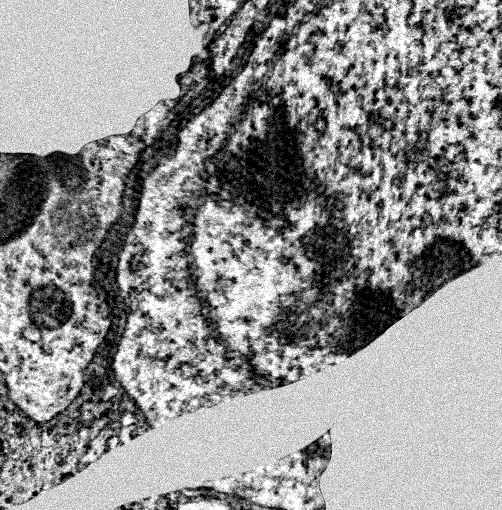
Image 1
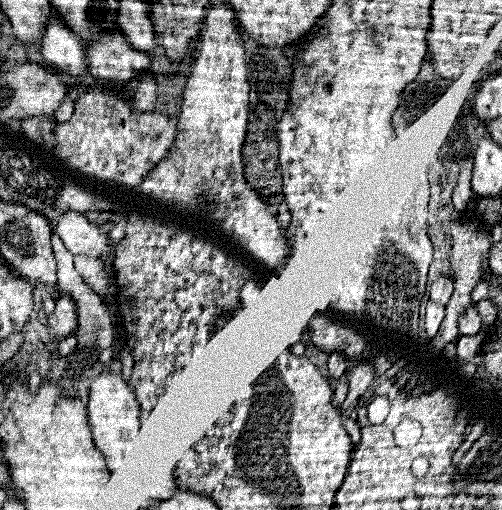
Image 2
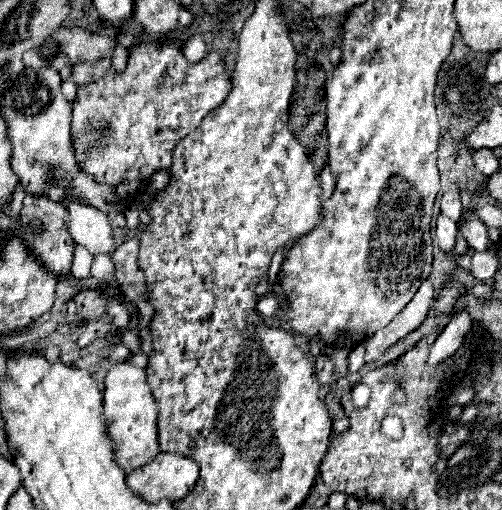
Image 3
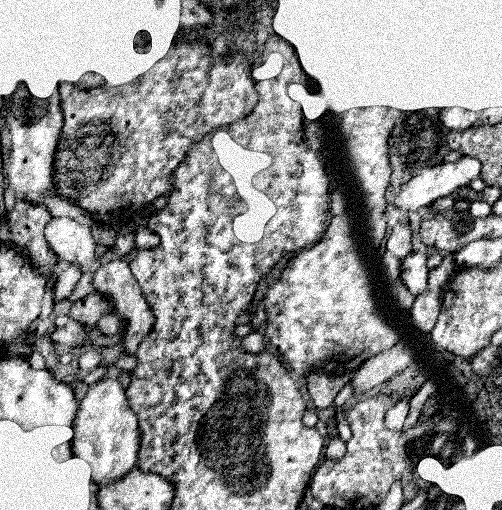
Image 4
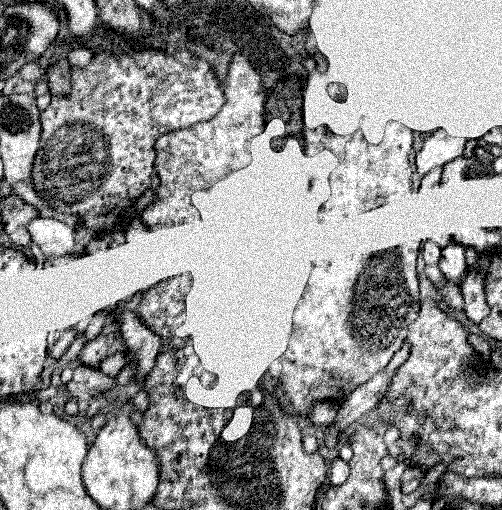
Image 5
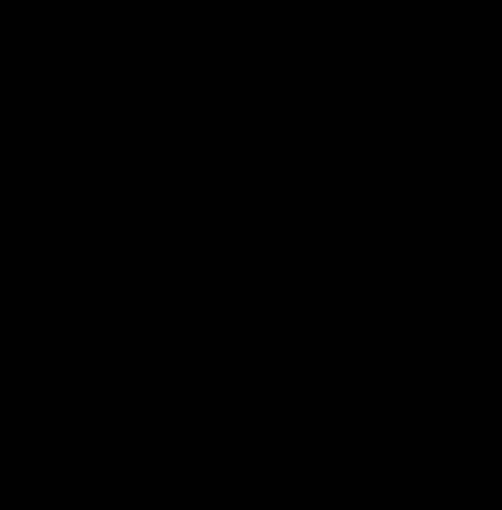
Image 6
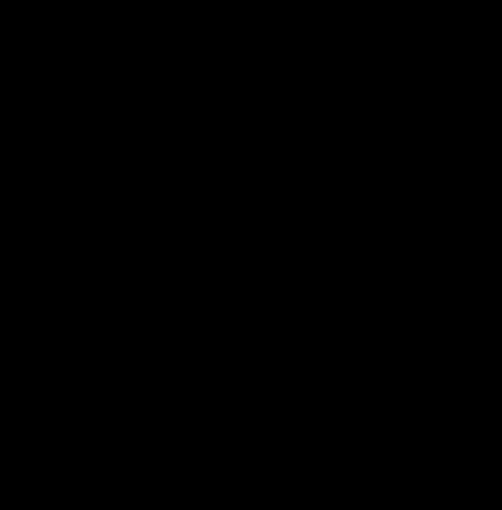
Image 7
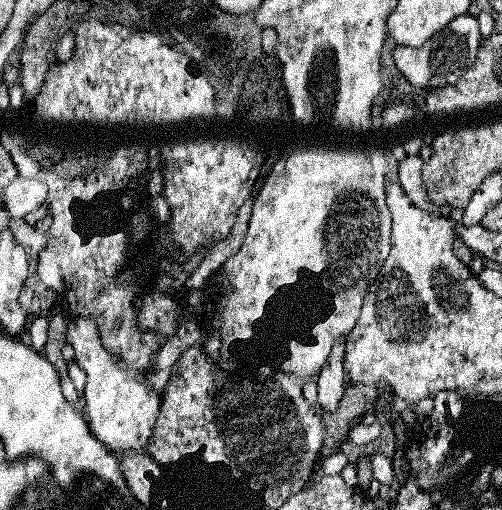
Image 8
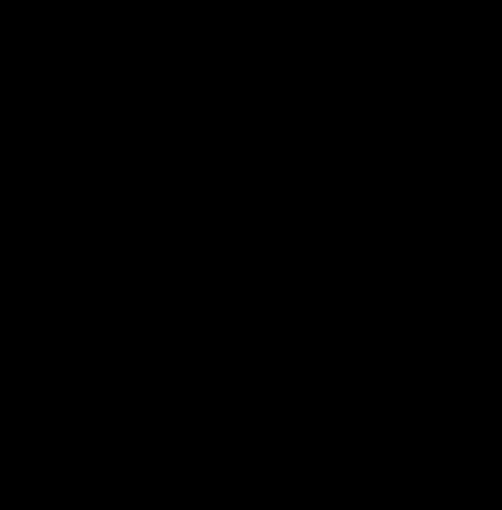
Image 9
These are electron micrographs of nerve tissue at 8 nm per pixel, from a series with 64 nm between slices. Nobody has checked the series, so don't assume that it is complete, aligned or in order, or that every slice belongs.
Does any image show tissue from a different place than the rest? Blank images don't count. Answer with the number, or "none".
1

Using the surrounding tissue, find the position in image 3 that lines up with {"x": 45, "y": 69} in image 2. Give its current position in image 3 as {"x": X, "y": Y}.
{"x": 100, "y": 30}

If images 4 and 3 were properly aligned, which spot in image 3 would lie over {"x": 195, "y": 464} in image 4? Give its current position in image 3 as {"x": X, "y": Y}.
{"x": 214, "y": 445}

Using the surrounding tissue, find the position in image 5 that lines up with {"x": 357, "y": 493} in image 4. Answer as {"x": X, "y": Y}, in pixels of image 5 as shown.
{"x": 363, "y": 509}

